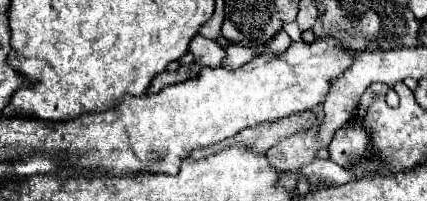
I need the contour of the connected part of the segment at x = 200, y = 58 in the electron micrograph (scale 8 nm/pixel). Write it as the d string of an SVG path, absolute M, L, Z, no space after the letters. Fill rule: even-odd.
M196 34L190 40L188 50L194 54L194 62L200 66L210 66L210 68L218 68L222 64L224 58L224 50L222 46L218 46L214 40L204 38L200 34Z

